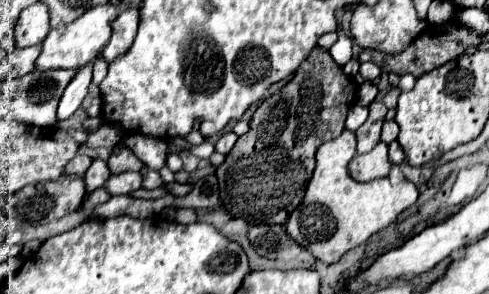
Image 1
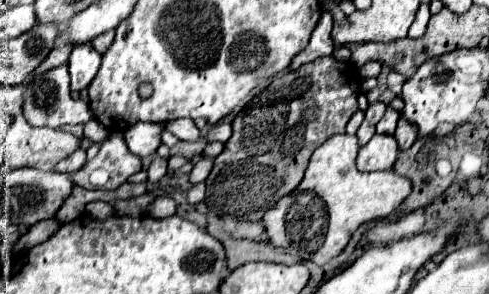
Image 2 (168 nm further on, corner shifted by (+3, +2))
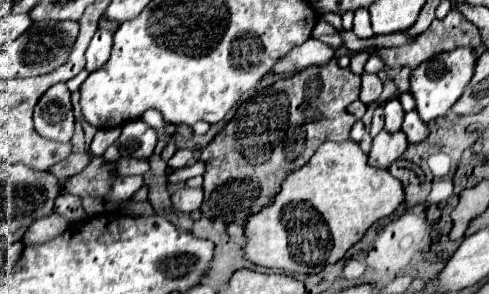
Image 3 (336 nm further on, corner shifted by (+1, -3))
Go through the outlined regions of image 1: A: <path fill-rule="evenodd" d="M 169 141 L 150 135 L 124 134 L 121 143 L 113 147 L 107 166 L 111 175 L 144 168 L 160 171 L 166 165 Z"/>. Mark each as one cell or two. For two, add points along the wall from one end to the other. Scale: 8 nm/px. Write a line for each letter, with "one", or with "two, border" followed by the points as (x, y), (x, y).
A: two, border (121, 142), (132, 152), (144, 164)

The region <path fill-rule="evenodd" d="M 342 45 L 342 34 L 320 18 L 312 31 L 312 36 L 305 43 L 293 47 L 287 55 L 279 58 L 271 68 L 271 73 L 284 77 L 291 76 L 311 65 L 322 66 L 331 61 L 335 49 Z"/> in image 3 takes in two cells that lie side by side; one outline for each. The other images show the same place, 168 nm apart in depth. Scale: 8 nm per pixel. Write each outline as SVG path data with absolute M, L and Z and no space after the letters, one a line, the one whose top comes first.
M323 18L317 20L317 24L312 31L312 36L315 39L323 41L323 43L326 43L328 47L332 47L334 50L343 45L342 34L327 23L327 21L324 21Z
M311 36L305 43L293 47L287 55L279 58L279 61L271 68L271 73L282 77L291 76L311 65L322 66L329 63L334 53L335 50L332 47Z

